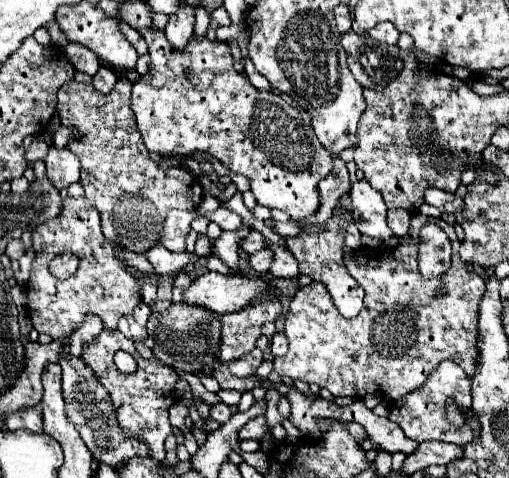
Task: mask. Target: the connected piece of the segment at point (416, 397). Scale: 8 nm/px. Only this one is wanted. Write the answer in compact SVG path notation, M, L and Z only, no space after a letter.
M446 361L446 363L440 363L440 367L432 373L432 377L428 377L428 383L424 383L424 387L420 387L420 389L416 389L416 391L390 403L390 419L394 423L398 423L410 439L414 439L418 443L436 439L436 441L466 445L476 435L478 423L476 423L476 419L472 419L472 421L466 421L466 425L460 429L452 427L446 419L446 399L452 395L458 407L468 409L472 403L470 393L472 393L472 379L466 377L464 371L460 371L460 367L456 363Z

